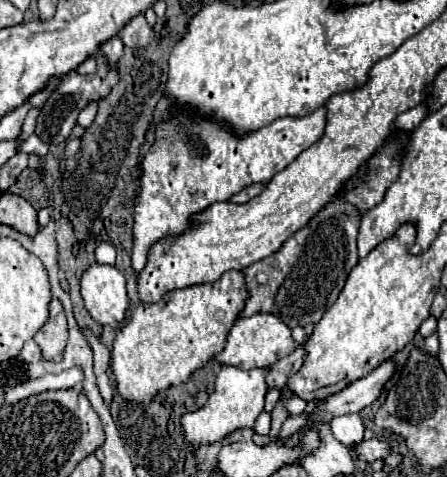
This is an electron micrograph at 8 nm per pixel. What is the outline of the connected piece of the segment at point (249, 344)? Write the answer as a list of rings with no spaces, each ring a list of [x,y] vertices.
[[[255,313],[251,317],[241,317],[235,321],[227,335],[227,343],[223,351],[215,357],[221,365],[235,365],[241,369],[269,369],[277,359],[291,355],[297,349],[291,329],[271,313]]]

